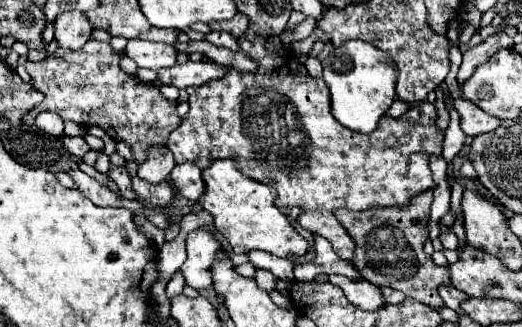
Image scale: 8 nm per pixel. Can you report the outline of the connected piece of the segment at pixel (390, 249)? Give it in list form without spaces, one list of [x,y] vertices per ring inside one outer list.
[[[426,190],[410,202],[410,208],[370,208],[364,212],[350,212],[342,208],[334,214],[354,238],[356,252],[352,262],[368,282],[402,290],[408,298],[414,298],[438,310],[444,306],[438,294],[438,286],[450,286],[450,272],[448,266],[438,268],[432,262],[432,256],[424,252],[424,242],[428,240],[430,204],[432,190]]]

